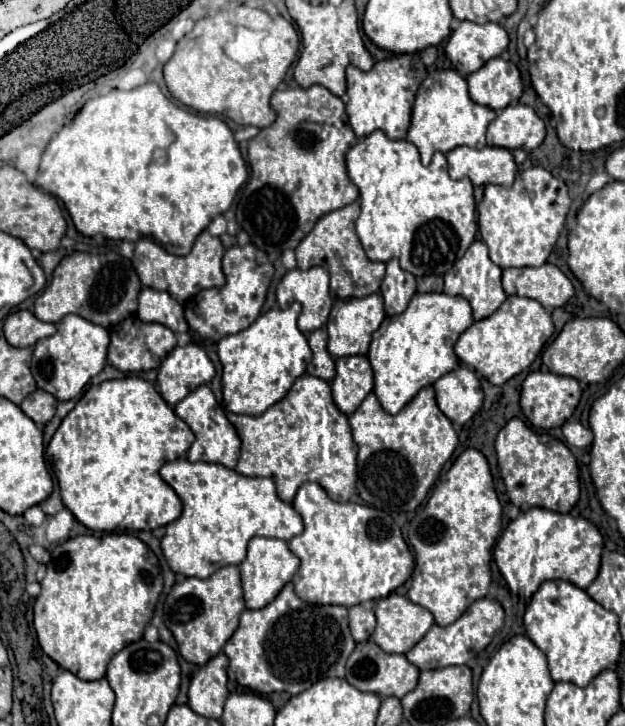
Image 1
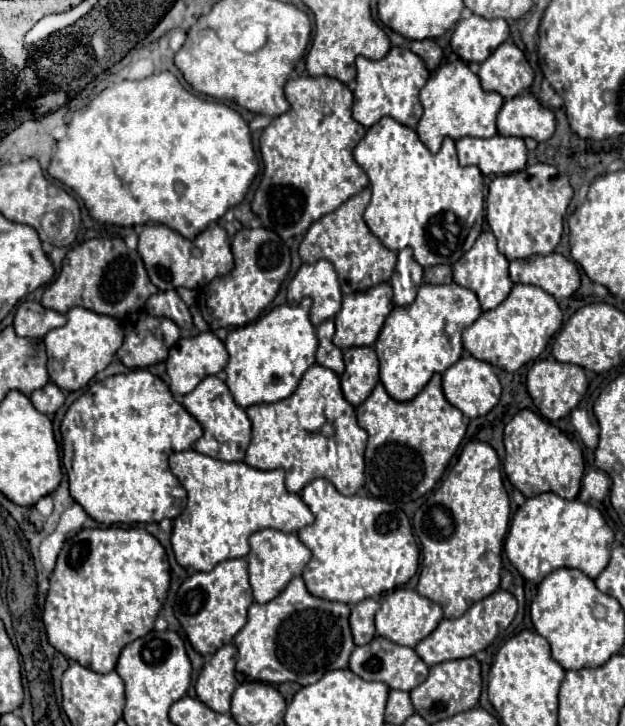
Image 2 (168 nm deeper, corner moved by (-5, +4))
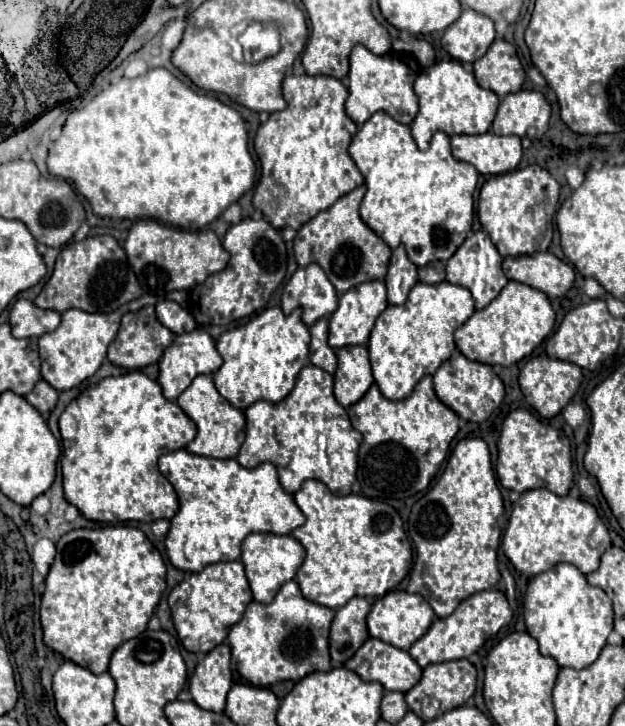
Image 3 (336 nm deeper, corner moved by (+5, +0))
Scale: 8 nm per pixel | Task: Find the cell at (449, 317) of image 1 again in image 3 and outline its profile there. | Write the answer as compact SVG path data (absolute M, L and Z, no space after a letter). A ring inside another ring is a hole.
M447 281L437 285L417 283L405 305L389 305L377 317L367 343L373 377L381 393L393 401L409 397L421 377L433 375L437 367L451 357L455 351L453 333L473 315L473 311L475 303L469 291Z

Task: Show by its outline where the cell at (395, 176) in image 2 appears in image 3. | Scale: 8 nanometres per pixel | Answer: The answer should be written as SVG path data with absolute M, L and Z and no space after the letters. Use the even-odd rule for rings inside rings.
M385 111L375 113L369 121L363 123L363 127L353 137L353 143L349 147L349 153L353 161L357 163L359 171L365 177L367 193L361 201L361 219L391 247L405 245L409 259L423 267L431 261L447 261L459 245L465 241L467 233L471 231L471 223L475 213L473 193L477 187L479 171L465 161L457 161L451 155L449 135L443 131L437 131L429 143L429 149L421 151L411 137L409 125L397 123L391 115Z

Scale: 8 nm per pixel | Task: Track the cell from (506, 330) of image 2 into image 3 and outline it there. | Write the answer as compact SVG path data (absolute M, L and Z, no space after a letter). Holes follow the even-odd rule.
M509 281L487 307L477 309L455 331L455 345L471 361L507 367L527 357L553 331L553 325L555 311L549 297L535 287Z

